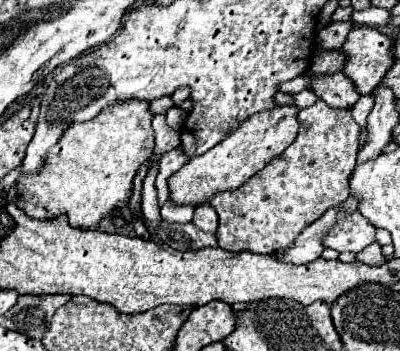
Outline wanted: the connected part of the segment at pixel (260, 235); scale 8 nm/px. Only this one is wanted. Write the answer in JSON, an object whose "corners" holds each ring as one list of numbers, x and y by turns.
{"corners":[[318,100,314,106,302,108,298,112,298,122,300,122,298,136,282,154,270,160,260,172,248,178,240,188,230,192,220,192,210,200,210,206,216,210,220,218,220,226,216,232,220,248,230,252,250,250,258,254,282,252,294,244,294,240,306,226,318,220,330,206,344,202,344,198,350,194,348,176,354,170,356,148,360,138,360,124,352,118,352,112,332,108,324,100]]}

